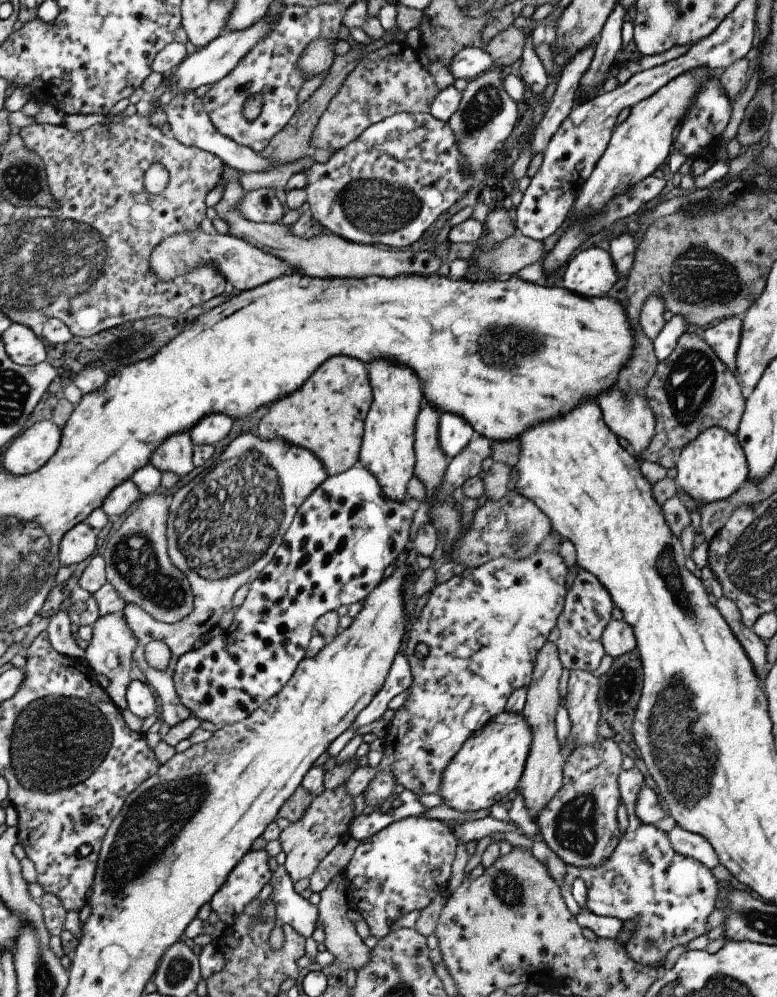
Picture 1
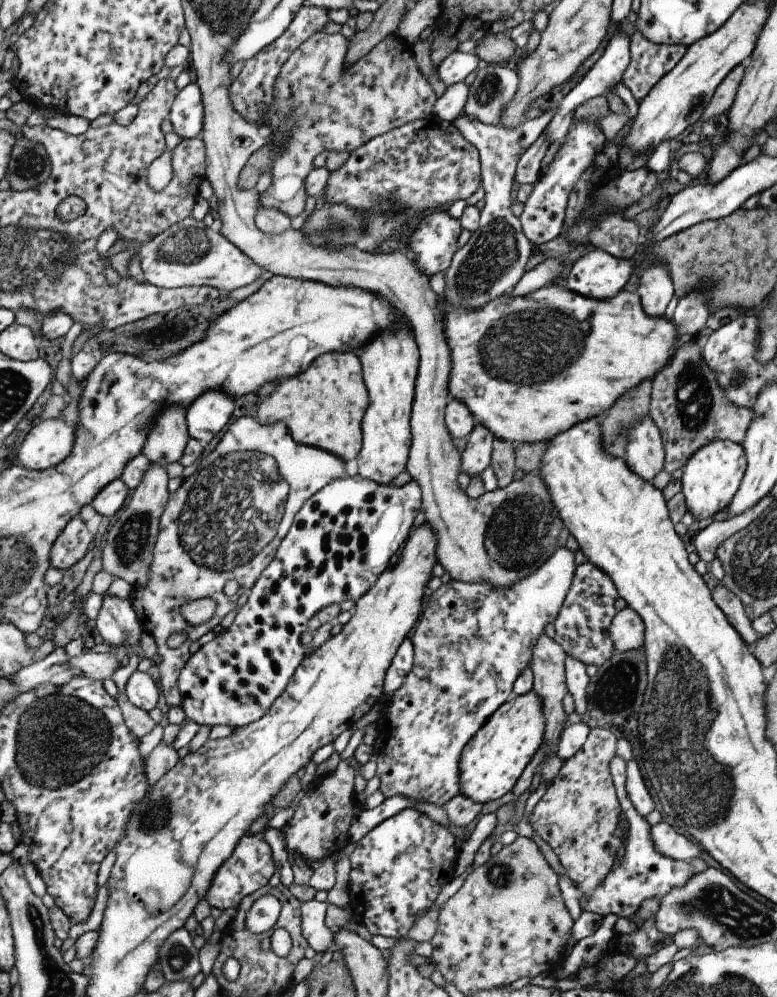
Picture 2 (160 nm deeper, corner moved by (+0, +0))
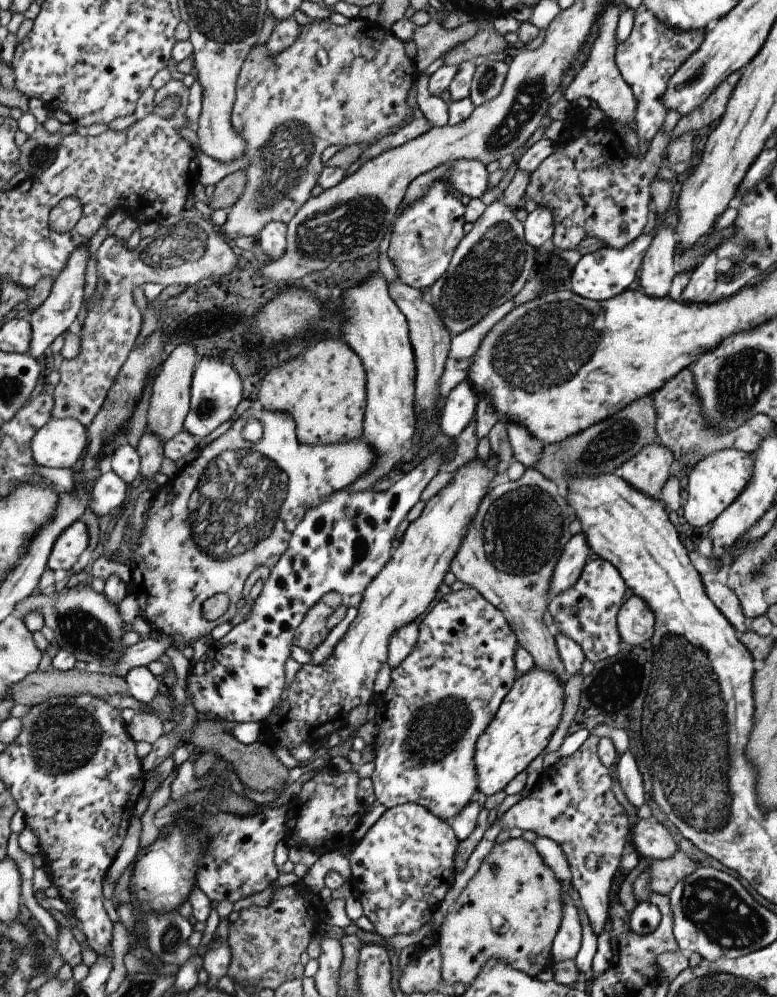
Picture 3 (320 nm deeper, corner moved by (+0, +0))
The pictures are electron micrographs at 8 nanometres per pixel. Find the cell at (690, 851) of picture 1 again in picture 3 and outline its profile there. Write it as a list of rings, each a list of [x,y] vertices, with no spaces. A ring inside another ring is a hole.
[[[652,816],[635,822],[630,831],[630,844],[639,857],[653,860],[667,859],[678,850],[663,825]]]

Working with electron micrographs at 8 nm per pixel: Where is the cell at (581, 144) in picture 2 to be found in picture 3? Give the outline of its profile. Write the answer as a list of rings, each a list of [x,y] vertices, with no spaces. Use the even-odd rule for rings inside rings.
[[[537,206],[527,214],[522,223],[524,239],[529,246],[534,249],[543,245],[549,245],[549,240],[553,236],[553,216],[545,206]]]

